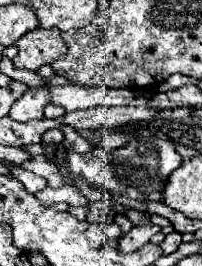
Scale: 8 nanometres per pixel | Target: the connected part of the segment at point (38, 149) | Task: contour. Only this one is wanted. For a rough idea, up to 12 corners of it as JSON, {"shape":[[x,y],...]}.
{"shape":[[28,144],[26,170],[46,178],[50,186],[60,186],[56,166],[46,158],[40,144]]}

